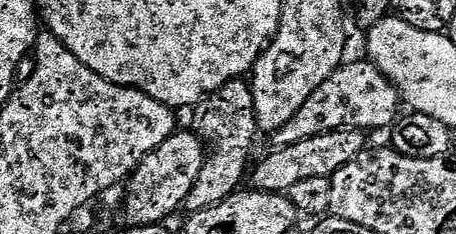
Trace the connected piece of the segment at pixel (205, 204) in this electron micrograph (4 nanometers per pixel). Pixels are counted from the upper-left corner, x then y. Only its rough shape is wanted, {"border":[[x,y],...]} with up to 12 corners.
{"border":[[247,79],[194,105],[206,145],[183,211],[241,191],[258,137]]}

